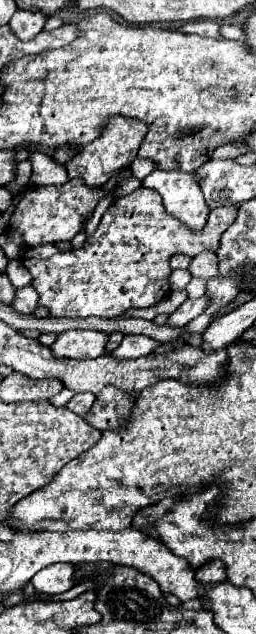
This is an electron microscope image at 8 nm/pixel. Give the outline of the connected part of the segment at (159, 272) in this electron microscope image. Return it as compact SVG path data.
M138 188L108 206L98 230L86 238L80 250L58 250L54 244L26 248L22 264L32 274L32 286L40 296L38 306L46 308L50 316L116 318L128 308L150 308L170 294L170 256L218 250L220 236L236 218L236 210L238 206L214 208L204 230L192 232L168 216L156 192Z

